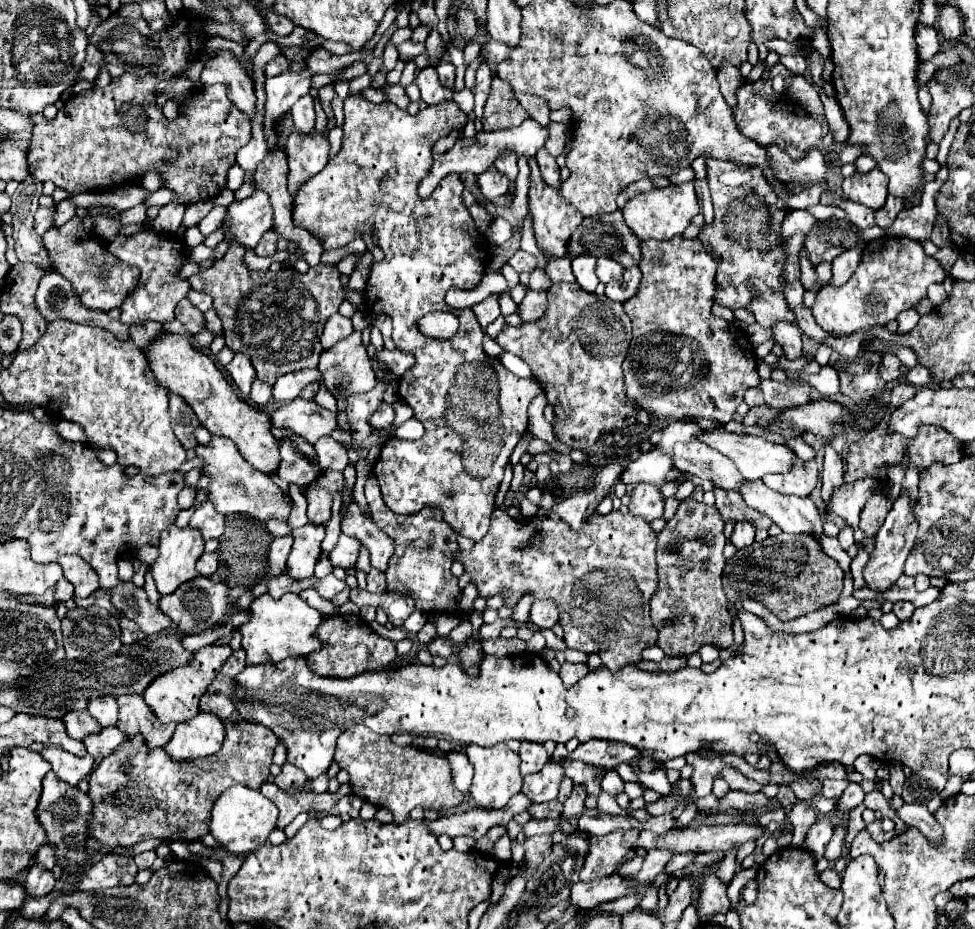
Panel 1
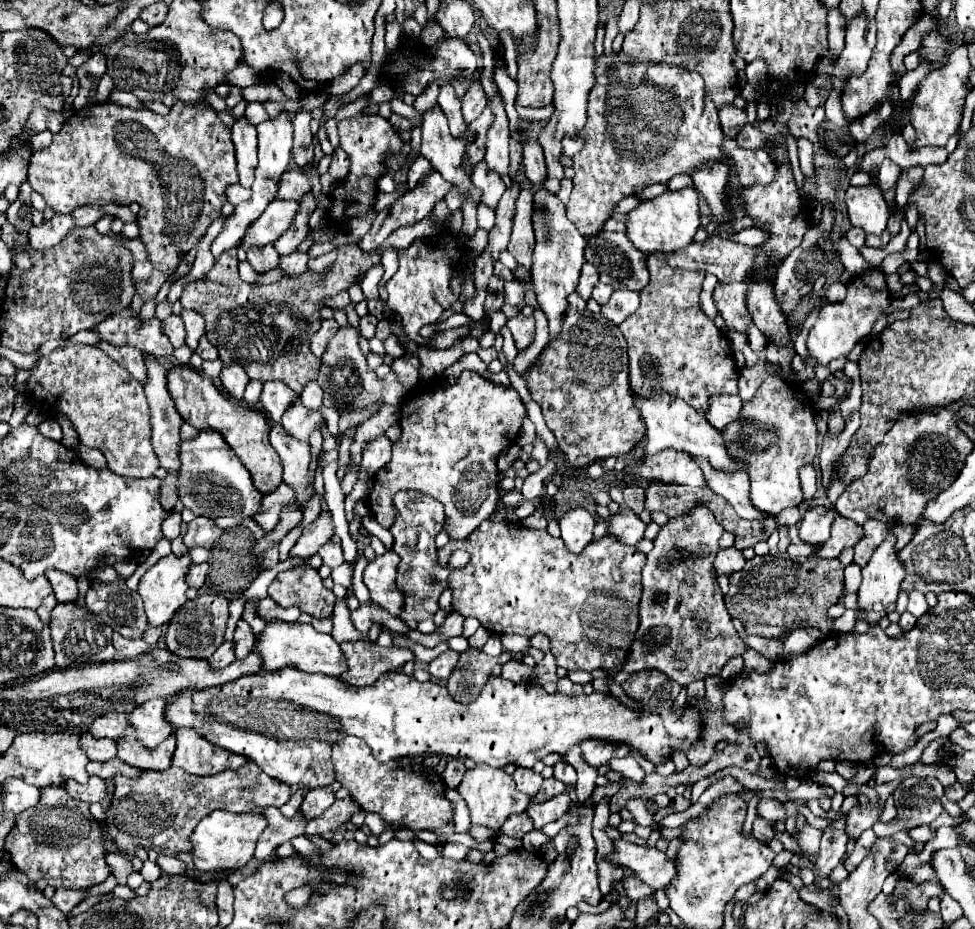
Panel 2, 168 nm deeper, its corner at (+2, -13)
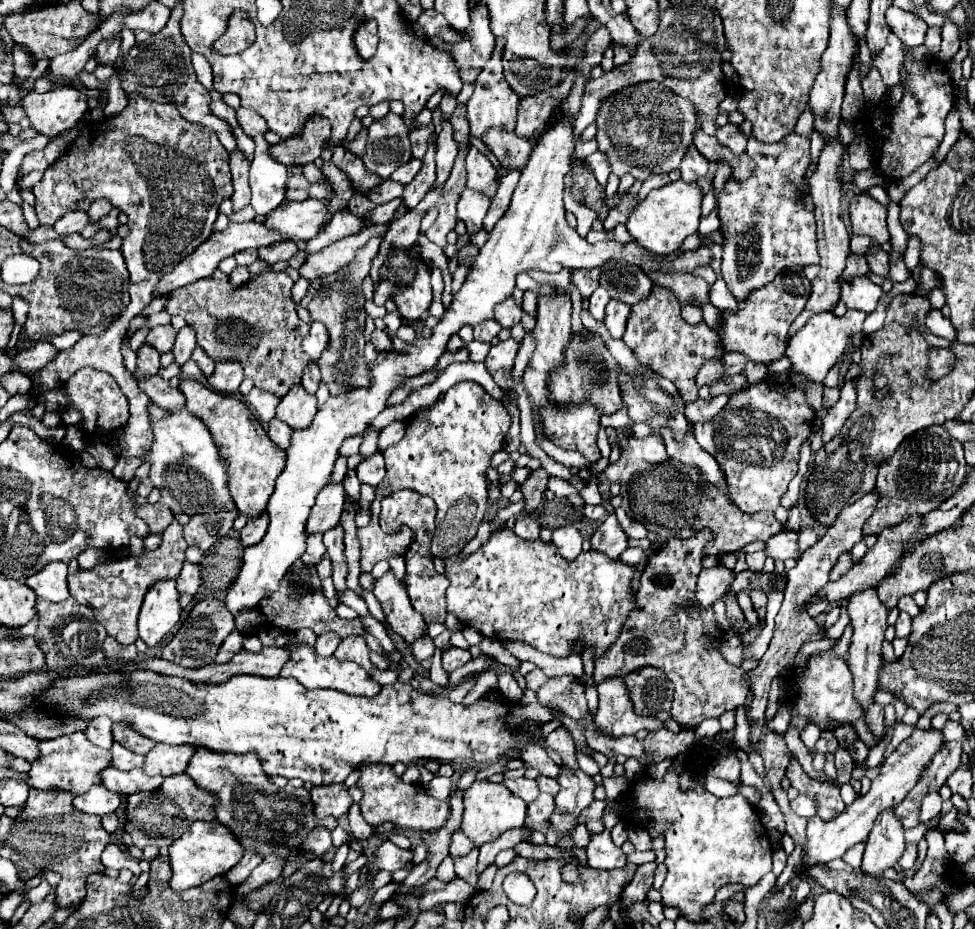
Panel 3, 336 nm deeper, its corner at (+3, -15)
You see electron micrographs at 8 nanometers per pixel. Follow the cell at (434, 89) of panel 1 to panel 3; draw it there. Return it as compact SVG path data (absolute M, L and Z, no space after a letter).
M472 190L462 192L458 202L458 218L464 220L470 236L482 230L482 220L488 212L488 206L490 206L490 198L486 194L472 192Z

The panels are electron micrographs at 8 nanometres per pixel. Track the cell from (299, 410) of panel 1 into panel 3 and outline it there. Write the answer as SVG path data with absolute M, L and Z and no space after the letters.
M302 384L292 386L276 406L276 418L286 422L290 428L308 428L314 414L316 414L316 398L308 394Z

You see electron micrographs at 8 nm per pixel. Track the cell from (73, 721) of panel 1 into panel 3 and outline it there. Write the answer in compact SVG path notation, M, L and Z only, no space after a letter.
M114 744L112 746L112 766L118 770L132 770L144 766L144 756L138 756L134 752L128 752L124 746Z

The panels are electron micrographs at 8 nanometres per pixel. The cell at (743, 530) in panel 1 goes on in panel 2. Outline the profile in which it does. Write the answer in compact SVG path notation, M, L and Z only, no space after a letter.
M735 546L731 548L721 548L717 558L715 558L715 570L717 574L733 574L737 570L741 570L745 566L745 556L741 550L737 550Z

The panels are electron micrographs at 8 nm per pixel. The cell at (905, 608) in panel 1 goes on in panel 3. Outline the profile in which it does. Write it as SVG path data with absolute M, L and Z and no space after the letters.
M906 612L898 614L898 622L896 622L896 638L908 638L910 636L910 626L912 626L912 618Z

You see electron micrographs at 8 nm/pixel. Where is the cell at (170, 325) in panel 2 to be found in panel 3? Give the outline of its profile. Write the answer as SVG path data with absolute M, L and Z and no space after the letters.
M166 324L166 326L156 326L148 332L146 336L146 344L150 344L152 348L156 348L160 354L164 352L170 352L172 350L172 344L174 344L174 338L176 338L176 330Z

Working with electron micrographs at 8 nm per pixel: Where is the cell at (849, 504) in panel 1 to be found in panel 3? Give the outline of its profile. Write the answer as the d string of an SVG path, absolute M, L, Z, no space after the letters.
M778 532L776 536L768 538L766 540L766 556L772 558L772 560L788 560L788 558L794 558L796 556L796 538L798 534L796 532Z

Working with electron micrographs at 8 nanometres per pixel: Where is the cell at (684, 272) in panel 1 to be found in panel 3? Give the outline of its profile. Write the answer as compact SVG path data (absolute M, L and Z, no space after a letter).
M656 284L648 300L632 306L622 340L644 366L652 368L658 376L672 380L684 402L694 402L698 398L698 386L694 384L694 378L700 366L706 360L724 356L724 352L720 352L720 344L716 344L716 332L704 322L700 322L698 326L690 326L688 322L684 322L676 296Z

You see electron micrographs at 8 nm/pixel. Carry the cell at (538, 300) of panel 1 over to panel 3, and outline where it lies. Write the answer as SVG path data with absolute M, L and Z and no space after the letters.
M508 338L504 342L498 342L496 346L490 348L484 364L488 368L488 372L492 374L494 382L500 386L500 390L504 394L508 394L510 402L518 406L516 398L518 394L514 392L514 382L512 382L512 366L514 366L514 358L518 352L518 342L514 338Z

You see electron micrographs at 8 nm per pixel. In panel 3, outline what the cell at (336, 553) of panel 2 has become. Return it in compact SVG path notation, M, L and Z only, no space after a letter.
M320 532L310 534L308 536L308 548L302 554L302 560L308 562L308 564L318 564L322 560L324 552L326 552L326 548L324 548L324 542L322 542L322 534Z

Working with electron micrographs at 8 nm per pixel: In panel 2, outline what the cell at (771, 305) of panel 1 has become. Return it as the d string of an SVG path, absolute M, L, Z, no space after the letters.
M739 282L733 286L717 284L713 298L727 328L747 334L749 326L753 324L753 318L747 310L747 284L745 282Z

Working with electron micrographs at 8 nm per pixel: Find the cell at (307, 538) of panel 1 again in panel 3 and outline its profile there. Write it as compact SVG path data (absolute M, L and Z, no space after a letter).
M330 482L326 488L322 488L306 524L308 534L326 532L328 528L334 528L342 516L344 500L346 492L342 482Z

